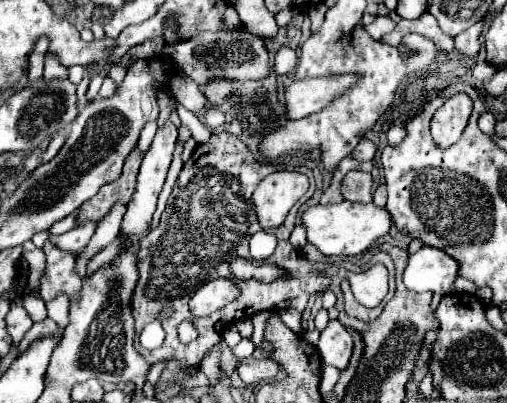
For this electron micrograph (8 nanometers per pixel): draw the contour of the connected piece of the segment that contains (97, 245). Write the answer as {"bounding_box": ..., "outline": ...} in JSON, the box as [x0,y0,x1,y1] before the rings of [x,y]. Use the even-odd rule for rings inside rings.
{"bounding_box":[77,204,125,278],"outline":[[[115,204],[113,212],[97,226],[89,246],[85,248],[85,254],[81,256],[81,262],[77,262],[77,274],[83,278],[85,276],[85,268],[87,268],[87,262],[97,254],[101,252],[103,248],[107,248],[111,244],[111,240],[119,234],[121,230],[121,220],[123,220],[123,214],[125,214],[125,206],[123,204]]]}

